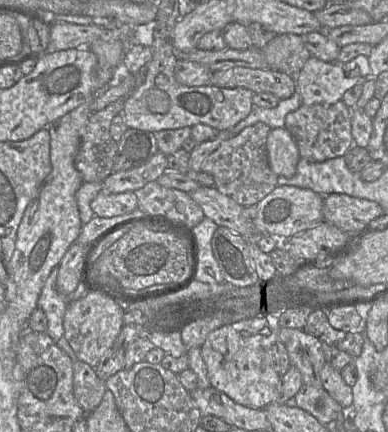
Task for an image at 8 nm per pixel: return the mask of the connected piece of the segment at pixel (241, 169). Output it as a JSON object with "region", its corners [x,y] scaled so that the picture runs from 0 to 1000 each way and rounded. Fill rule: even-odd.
{"region":[[[675,282],[634,294],[613,313],[575,326],[526,373],[523,398],[549,407],[552,433],[624,479],[662,475],[714,431],[716,407],[698,394],[688,361],[686,331],[696,301]]]}

